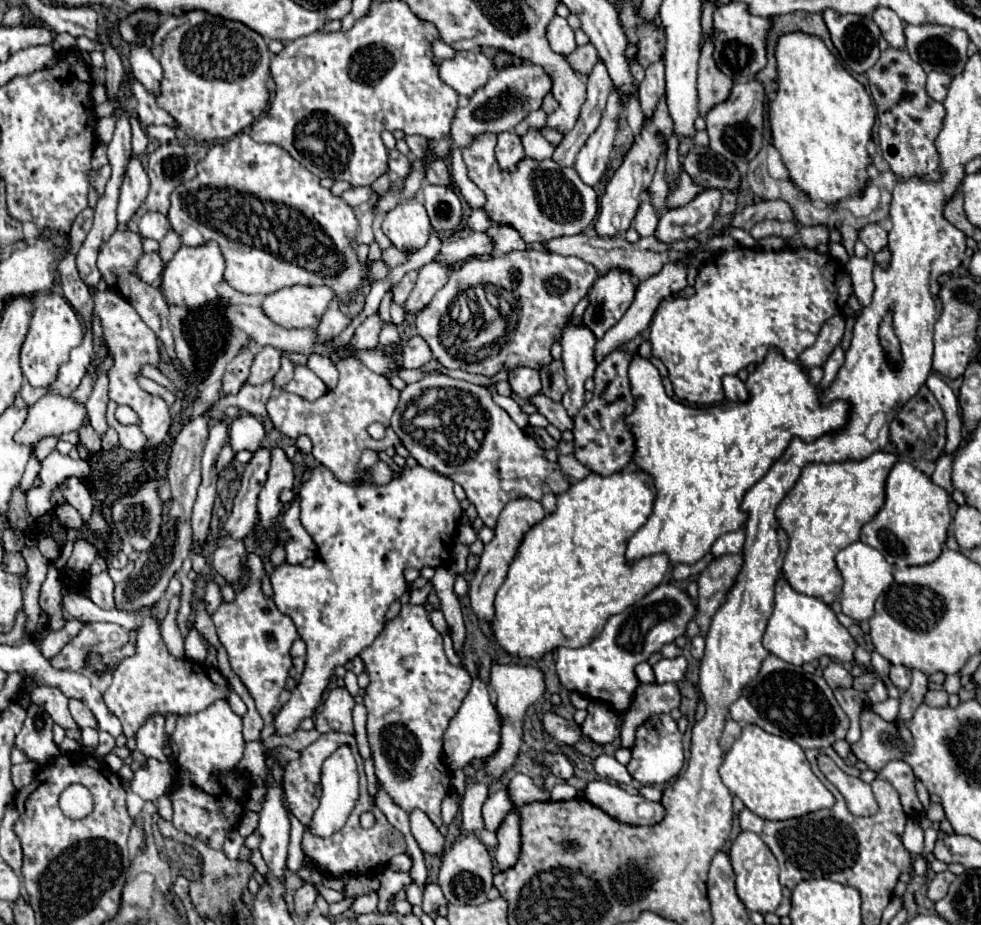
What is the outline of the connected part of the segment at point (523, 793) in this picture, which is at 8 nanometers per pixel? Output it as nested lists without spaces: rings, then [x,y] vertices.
[[[516,774],[508,786],[508,792],[512,802],[518,806],[528,802],[546,802],[546,790],[538,788],[526,774]]]

